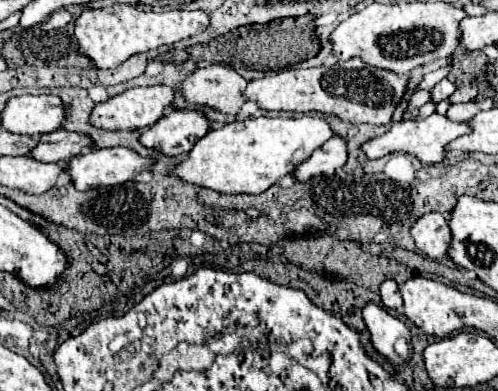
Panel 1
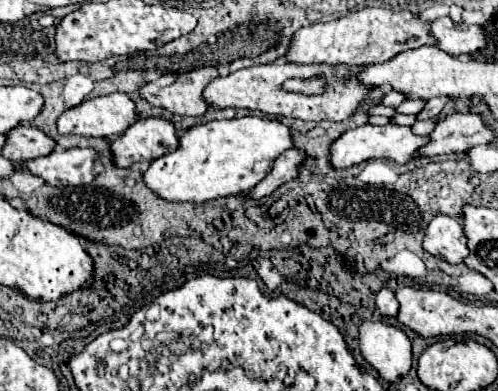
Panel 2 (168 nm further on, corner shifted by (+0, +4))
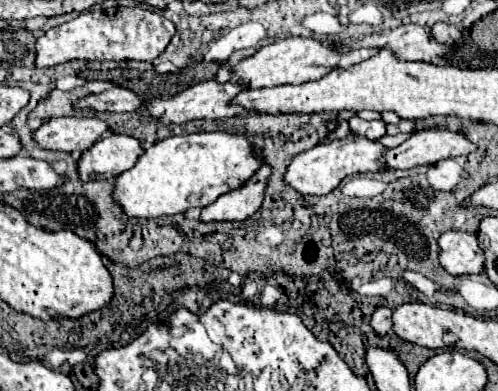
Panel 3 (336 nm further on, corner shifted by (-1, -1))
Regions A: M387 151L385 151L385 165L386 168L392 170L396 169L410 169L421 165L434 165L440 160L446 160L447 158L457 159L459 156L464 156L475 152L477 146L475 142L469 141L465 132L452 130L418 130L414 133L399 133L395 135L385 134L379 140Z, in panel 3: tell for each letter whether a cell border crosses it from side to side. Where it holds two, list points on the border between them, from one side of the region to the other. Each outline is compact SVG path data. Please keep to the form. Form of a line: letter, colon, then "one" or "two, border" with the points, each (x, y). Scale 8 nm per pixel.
A: two, border (412, 135), (397, 146), (387, 149)

